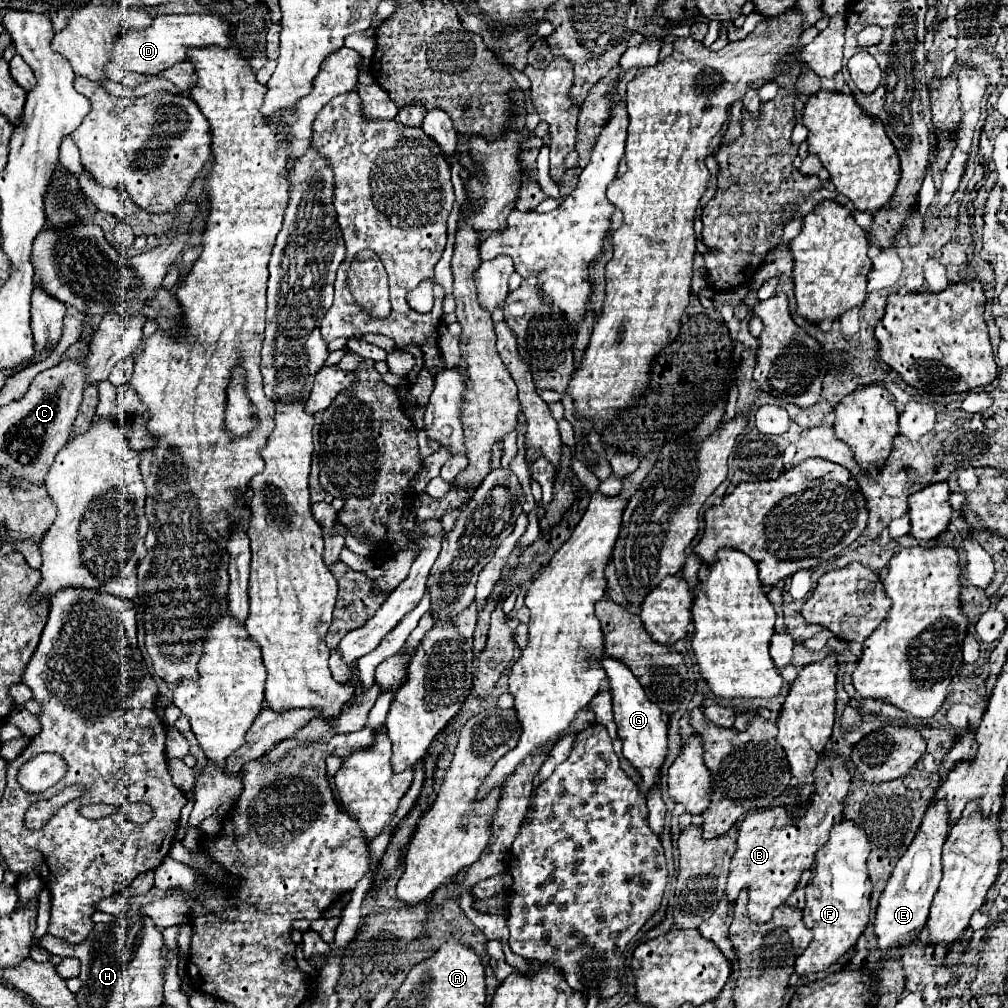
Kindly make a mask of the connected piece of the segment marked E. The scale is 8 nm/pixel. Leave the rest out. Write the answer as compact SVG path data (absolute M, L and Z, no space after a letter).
M935 803L927 809L915 839L907 847L905 855L897 861L887 887L881 893L873 923L881 953L889 953L893 947L903 945L909 939L917 939L921 929L925 927L931 901L941 881L941 847L945 839L947 839L947 805Z

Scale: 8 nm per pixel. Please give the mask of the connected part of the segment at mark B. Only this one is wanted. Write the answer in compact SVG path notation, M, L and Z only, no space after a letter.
M823 755L813 775L815 775L815 791L811 795L811 805L803 817L791 819L783 807L773 807L769 811L753 813L739 823L737 849L731 859L725 897L729 903L733 903L739 891L747 887L749 893L747 911L753 923L769 921L773 911L781 903L785 903L785 899L799 883L801 873L813 865L819 847L827 843L831 827L841 819L843 799L849 791L851 781L845 763L835 755Z

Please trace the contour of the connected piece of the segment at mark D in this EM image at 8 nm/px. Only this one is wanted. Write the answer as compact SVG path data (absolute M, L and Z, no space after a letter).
M185 13L185 15L157 15L153 17L151 27L143 31L127 29L115 43L113 63L119 67L141 73L141 75L157 75L159 71L187 59L187 47L207 47L207 45L229 45L229 23L211 13Z

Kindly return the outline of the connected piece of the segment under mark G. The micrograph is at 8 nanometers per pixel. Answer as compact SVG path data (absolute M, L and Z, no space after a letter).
M609 655L595 659L595 663L599 663L605 669L609 683L611 683L613 715L615 715L619 739L623 741L623 755L641 773L643 783L639 787L643 789L643 793L647 793L655 785L655 775L657 775L657 771L663 765L663 759L667 755L667 723L661 719L659 707L655 707L655 703L651 703L647 699L641 683L635 679L635 675L629 671L629 667L611 659Z

